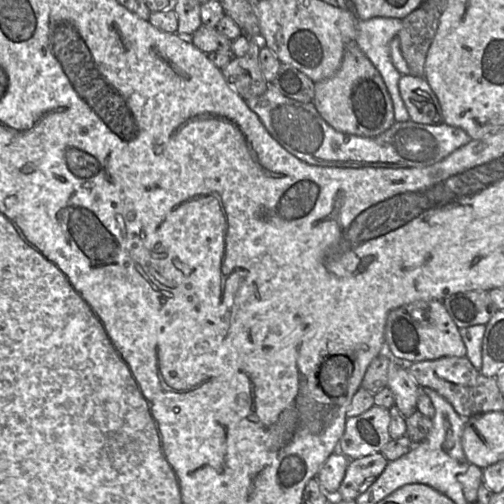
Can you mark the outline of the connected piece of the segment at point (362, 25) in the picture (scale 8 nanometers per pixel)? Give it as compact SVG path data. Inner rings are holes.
M373 17L357 21L357 44L380 73L390 95L396 122L410 120L399 92L401 74L390 58L390 42L402 28L402 19Z

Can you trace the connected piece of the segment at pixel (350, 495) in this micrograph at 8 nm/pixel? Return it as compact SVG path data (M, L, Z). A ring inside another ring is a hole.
M381 452L349 460L346 474L336 493L337 499L357 499L380 476L388 462Z

